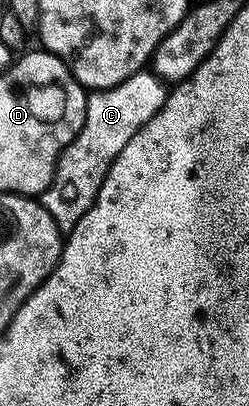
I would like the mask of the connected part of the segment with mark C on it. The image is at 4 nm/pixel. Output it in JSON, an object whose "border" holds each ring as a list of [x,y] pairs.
{"border":[[[142,72],[123,80],[123,84],[113,86],[109,90],[94,90],[88,95],[83,128],[77,133],[75,140],[71,140],[71,144],[67,144],[67,148],[61,151],[55,168],[55,176],[45,193],[39,198],[45,211],[52,216],[62,232],[73,230],[75,224],[79,224],[79,220],[83,220],[87,208],[91,208],[91,204],[95,204],[95,196],[99,196],[99,188],[103,184],[115,156],[119,156],[119,152],[123,152],[123,148],[127,148],[127,140],[131,140],[131,136],[135,136],[135,132],[139,132],[139,128],[143,128],[143,124],[147,124],[147,120],[151,120],[151,116],[155,116],[155,112],[159,112],[159,108],[163,108],[166,93],[166,83],[151,72]]]}

